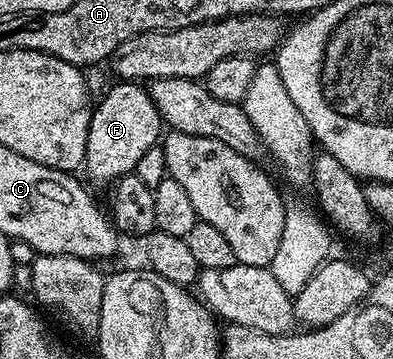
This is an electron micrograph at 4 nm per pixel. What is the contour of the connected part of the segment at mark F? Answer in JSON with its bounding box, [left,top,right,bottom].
[84,80,164,184]

